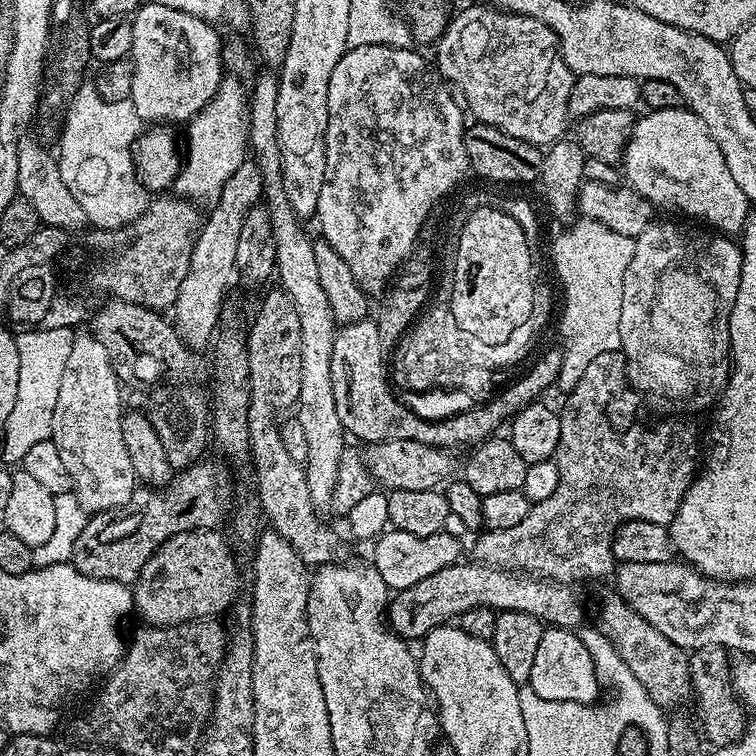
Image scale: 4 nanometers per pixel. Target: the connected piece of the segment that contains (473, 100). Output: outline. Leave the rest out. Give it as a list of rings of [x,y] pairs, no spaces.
[[[476,4],[473,8],[462,9],[457,16],[455,13],[449,19],[440,39],[435,41],[435,48],[435,67],[441,77],[462,97],[473,121],[489,124],[510,134],[510,138],[522,138],[522,142],[537,146],[547,146],[565,139],[567,132],[564,131],[570,123],[568,103],[574,73],[570,66],[566,66],[560,53],[560,43],[550,26],[522,14],[501,12],[495,6],[483,8]]]

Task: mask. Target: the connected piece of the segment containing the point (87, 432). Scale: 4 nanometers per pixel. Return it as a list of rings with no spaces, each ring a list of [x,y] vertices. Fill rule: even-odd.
[[[88,334],[88,336],[77,335],[70,346],[70,358],[66,358],[66,370],[62,370],[62,386],[58,386],[58,403],[54,405],[54,422],[52,423],[52,441],[55,442],[62,454],[62,462],[66,462],[66,470],[72,475],[72,486],[77,499],[80,500],[81,506],[92,514],[109,512],[112,508],[121,508],[138,487],[138,481],[134,474],[134,466],[130,462],[130,454],[122,442],[120,388],[122,389],[122,382],[116,376],[114,366],[110,362],[110,354],[106,354],[106,346],[102,346],[102,342],[98,342],[95,334]]]

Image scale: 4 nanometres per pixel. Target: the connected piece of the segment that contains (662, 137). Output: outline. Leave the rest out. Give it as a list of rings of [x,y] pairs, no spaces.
[[[687,107],[674,110],[645,111],[637,119],[636,125],[624,146],[622,161],[622,176],[627,187],[633,188],[642,198],[646,198],[657,209],[673,208],[684,216],[693,216],[704,224],[709,224],[709,229],[720,231],[728,236],[741,233],[745,219],[750,211],[750,202],[742,192],[740,186],[735,185],[730,170],[726,167],[725,156],[718,150],[718,142],[710,138],[706,126],[698,117],[689,112]]]

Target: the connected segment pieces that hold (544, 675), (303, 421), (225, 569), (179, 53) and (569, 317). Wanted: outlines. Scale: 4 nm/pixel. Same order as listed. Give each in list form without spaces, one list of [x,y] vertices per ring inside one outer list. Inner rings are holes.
[[[545,627],[542,642],[538,642],[538,651],[534,657],[534,667],[530,669],[527,687],[538,694],[538,698],[557,700],[558,702],[578,702],[591,704],[600,692],[602,681],[596,673],[594,658],[590,650],[571,628]]]
[[[264,70],[260,77],[250,84],[247,97],[248,144],[254,153],[264,175],[263,203],[270,214],[276,243],[276,272],[279,285],[290,296],[298,310],[299,325],[302,332],[301,346],[301,394],[298,403],[300,418],[298,424],[306,436],[308,461],[303,465],[307,485],[310,488],[310,500],[317,510],[330,509],[337,495],[338,462],[346,445],[346,433],[342,421],[338,418],[338,406],[334,402],[334,382],[330,382],[330,362],[332,347],[338,326],[330,310],[330,298],[322,290],[322,281],[318,278],[318,266],[314,259],[314,240],[304,233],[305,225],[290,206],[286,198],[286,186],[282,174],[282,158],[278,146],[278,82],[279,75],[272,70]]]
[[[199,528],[189,532],[174,534],[146,562],[140,571],[140,578],[134,585],[134,608],[145,625],[157,624],[160,628],[185,624],[191,620],[206,620],[219,617],[219,612],[227,613],[236,603],[240,592],[240,568],[236,565],[236,556],[228,545],[226,537],[216,528]]]
[[[155,2],[141,3],[131,17],[131,22],[134,30],[134,42],[130,53],[134,66],[134,90],[131,98],[134,110],[138,110],[141,121],[144,122],[167,122],[169,125],[176,124],[179,120],[188,122],[214,98],[221,77],[226,72],[222,39],[220,40],[216,34],[217,29],[197,16],[174,10],[171,6],[158,6]]]
[[[583,218],[560,233],[552,244],[554,266],[564,288],[564,312],[560,320],[560,334],[564,340],[560,346],[559,376],[554,385],[556,390],[561,391],[561,395],[565,396],[572,392],[578,380],[582,378],[583,371],[599,355],[621,349],[622,286],[625,282],[625,272],[629,269],[630,261],[634,256],[635,245],[635,237],[617,234],[601,223]]]

